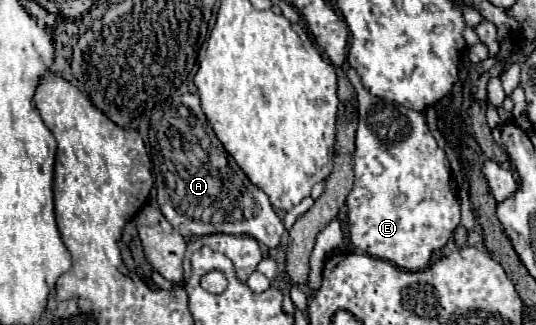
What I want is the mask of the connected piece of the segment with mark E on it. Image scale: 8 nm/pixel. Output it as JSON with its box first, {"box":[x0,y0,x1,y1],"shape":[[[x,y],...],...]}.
{"box":[348,72,460,270],"shape":[[[350,72],[350,82],[358,96],[358,130],[354,152],[354,188],[348,194],[348,226],[350,242],[370,256],[388,260],[404,270],[424,270],[436,250],[442,250],[456,226],[460,224],[460,202],[450,176],[450,162],[430,134],[420,112],[408,110],[400,104],[372,96],[358,78]]]}

